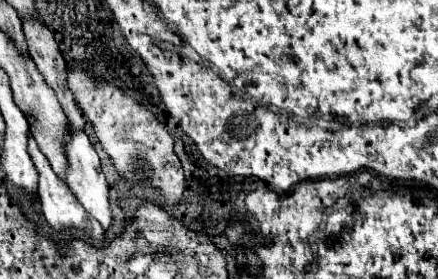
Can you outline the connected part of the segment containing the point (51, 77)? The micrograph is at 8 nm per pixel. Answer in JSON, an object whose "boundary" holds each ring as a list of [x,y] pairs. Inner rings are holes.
{"boundary":[[[40,19],[24,21],[22,25],[24,25],[24,35],[28,41],[30,57],[34,59],[38,71],[42,71],[42,77],[46,79],[46,83],[50,83],[50,89],[58,95],[58,103],[64,115],[68,117],[72,129],[84,131],[84,117],[68,87],[66,61],[58,49],[58,43],[54,41],[54,35],[44,27]]]}

